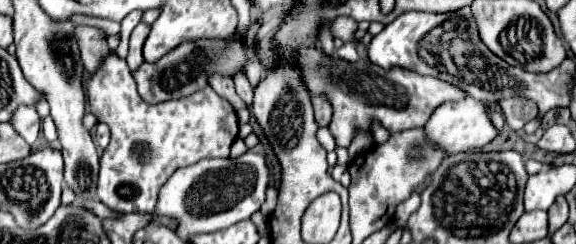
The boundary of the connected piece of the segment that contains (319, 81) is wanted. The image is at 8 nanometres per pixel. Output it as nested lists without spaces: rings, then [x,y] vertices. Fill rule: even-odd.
[[[303,45],[299,49],[297,63],[309,97],[313,99],[323,95],[331,103],[333,117],[329,121],[329,131],[335,137],[335,145],[345,149],[351,145],[359,131],[371,135],[373,123],[381,123],[391,133],[419,129],[423,123],[427,123],[435,107],[445,101],[459,101],[465,97],[463,91],[457,91],[457,87],[451,87],[449,83],[435,77],[419,75],[401,67],[383,69],[369,59],[349,63],[339,57],[325,55],[321,47]]]

